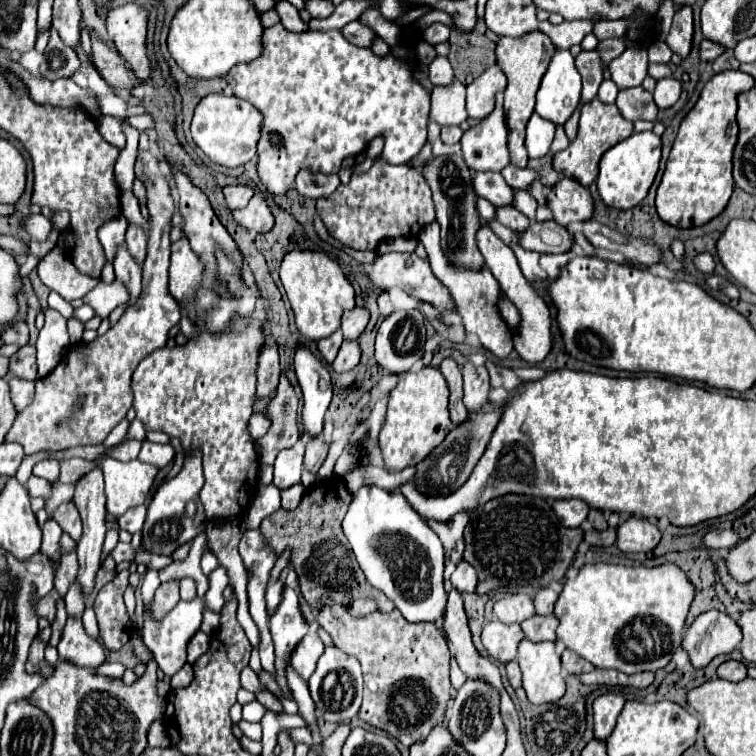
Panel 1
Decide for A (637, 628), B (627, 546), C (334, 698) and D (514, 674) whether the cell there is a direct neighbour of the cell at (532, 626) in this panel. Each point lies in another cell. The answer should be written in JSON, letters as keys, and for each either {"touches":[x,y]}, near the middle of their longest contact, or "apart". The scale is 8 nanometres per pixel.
{"A":{"touches":[557,625]},"B":"apart","C":"apart","D":"apart"}

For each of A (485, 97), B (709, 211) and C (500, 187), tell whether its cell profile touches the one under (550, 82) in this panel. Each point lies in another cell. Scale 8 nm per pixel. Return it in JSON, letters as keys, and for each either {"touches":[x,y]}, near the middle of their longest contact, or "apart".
{"A":"apart","B":"apart","C":"apart"}

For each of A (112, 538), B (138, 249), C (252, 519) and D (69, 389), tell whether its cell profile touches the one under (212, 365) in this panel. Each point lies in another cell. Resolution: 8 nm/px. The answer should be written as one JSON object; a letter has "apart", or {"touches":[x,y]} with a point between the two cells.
{"A":"apart","B":"apart","C":{"touches":[249,498]},"D":{"touches":[135,369]}}

